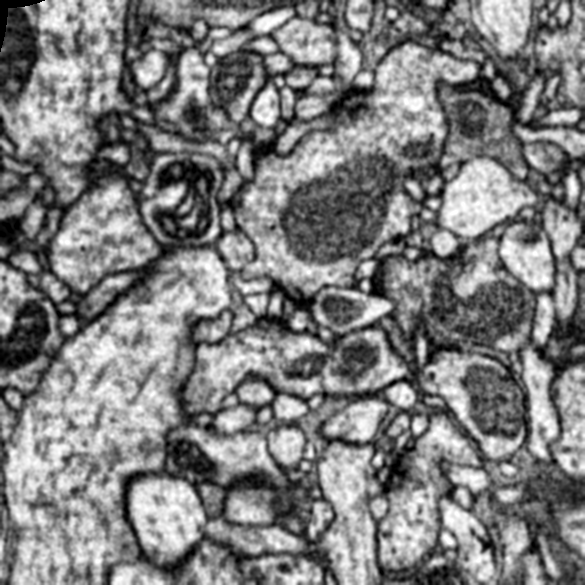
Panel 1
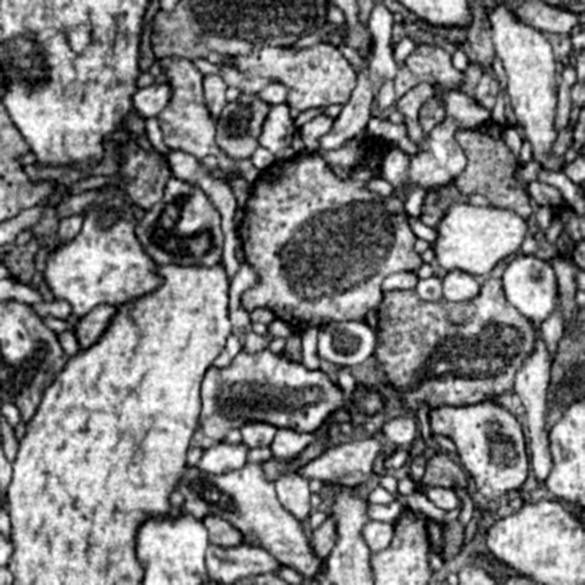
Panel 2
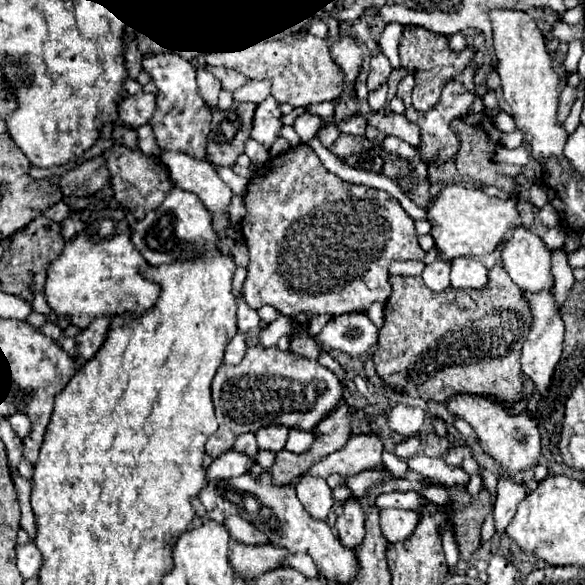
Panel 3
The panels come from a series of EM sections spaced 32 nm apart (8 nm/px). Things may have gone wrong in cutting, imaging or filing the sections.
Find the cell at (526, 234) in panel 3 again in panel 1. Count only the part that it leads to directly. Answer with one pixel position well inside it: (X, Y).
(525, 250)

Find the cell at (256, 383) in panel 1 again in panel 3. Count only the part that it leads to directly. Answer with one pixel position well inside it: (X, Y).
(274, 439)

